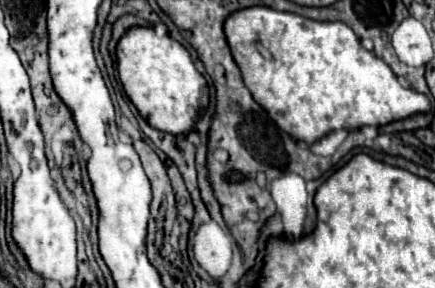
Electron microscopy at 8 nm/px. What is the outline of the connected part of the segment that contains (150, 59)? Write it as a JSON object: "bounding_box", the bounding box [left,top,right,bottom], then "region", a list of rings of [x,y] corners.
{"bounding_box":[116,23,210,135],"region":[[[155,23],[150,27],[132,27],[126,31],[126,35],[120,39],[116,47],[118,55],[118,73],[120,81],[124,85],[126,95],[134,103],[134,107],[140,111],[140,115],[158,131],[170,133],[170,135],[188,135],[196,129],[198,117],[202,109],[210,103],[210,87],[206,77],[196,69],[190,53],[186,47],[182,47],[174,40],[163,23]]]}

